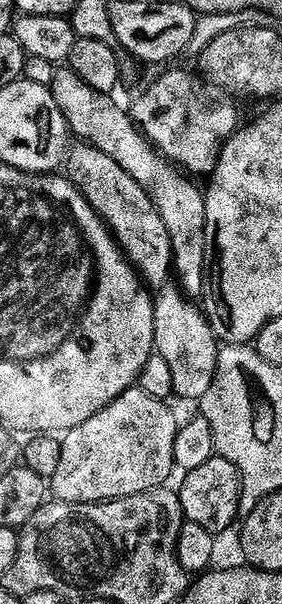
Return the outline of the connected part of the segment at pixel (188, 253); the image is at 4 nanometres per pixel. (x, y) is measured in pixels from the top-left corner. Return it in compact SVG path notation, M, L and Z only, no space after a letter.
M58 73L52 79L51 89L69 121L72 133L79 134L82 143L103 152L103 156L111 156L111 160L115 160L115 164L119 164L127 176L134 178L145 189L167 232L173 237L175 272L181 276L180 287L190 299L200 299L200 294L205 290L205 261L211 258L211 239L206 231L205 190L197 187L193 183L196 181L188 173L182 172L159 153L157 147L141 133L132 113L116 102L116 97L95 92L95 88L91 88L91 84L84 82L77 74L64 73Z

